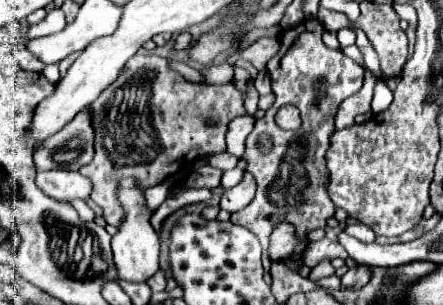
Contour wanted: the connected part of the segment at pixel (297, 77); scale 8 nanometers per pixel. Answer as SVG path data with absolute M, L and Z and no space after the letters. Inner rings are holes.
M312 18L312 20L304 20L300 26L296 26L290 32L284 32L280 36L282 48L268 62L268 72L270 72L270 78L272 78L272 90L276 94L276 102L264 114L264 118L256 120L256 126L254 126L252 134L246 140L246 154L244 154L244 158L248 162L246 170L256 178L258 190L256 190L256 198L244 210L240 210L240 212L230 216L230 222L238 224L238 226L244 226L244 228L248 228L250 232L254 232L258 236L258 240L262 244L262 265L265 272L269 272L272 265L272 260L270 260L267 252L268 238L270 238L272 228L276 226L276 222L288 220L290 224L296 226L296 234L302 238L302 234L308 236L308 232L314 230L314 228L324 228L326 226L326 218L334 216L334 204L332 204L332 200L330 200L330 196L326 192L328 170L326 170L324 154L328 150L328 140L334 134L332 120L334 120L336 108L344 102L344 98L356 94L362 88L364 70L358 64L354 64L348 56L344 56L342 52L326 48L324 42L322 42L322 32L324 32L324 26L318 20ZM284 104L294 104L300 110L300 114L302 114L302 128L300 130L292 132L292 130L282 130L282 128L276 126L274 114ZM262 132L270 132L272 134L272 150L270 152L262 152L260 150L258 134L262 134Z

